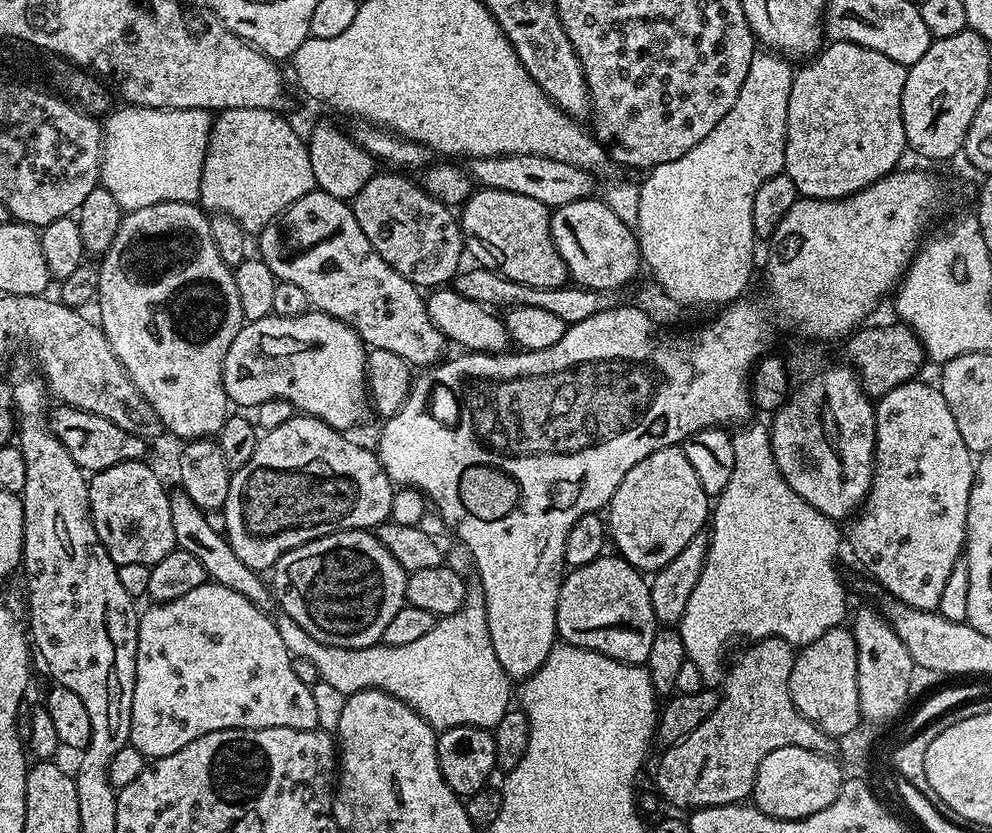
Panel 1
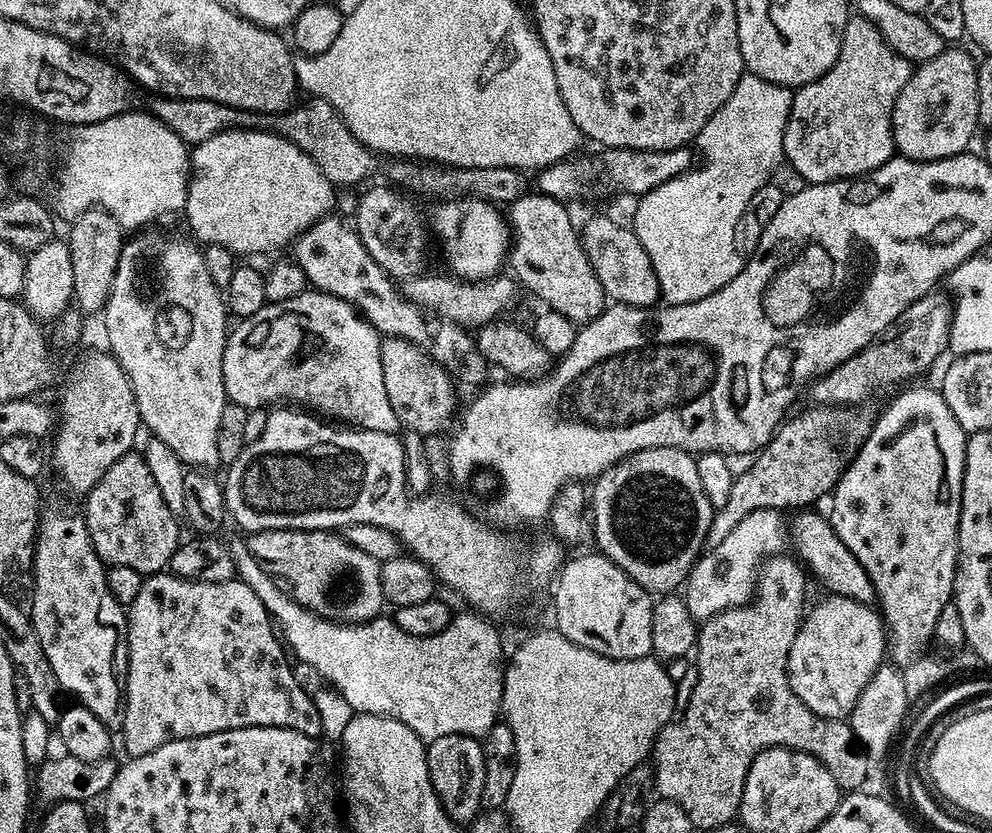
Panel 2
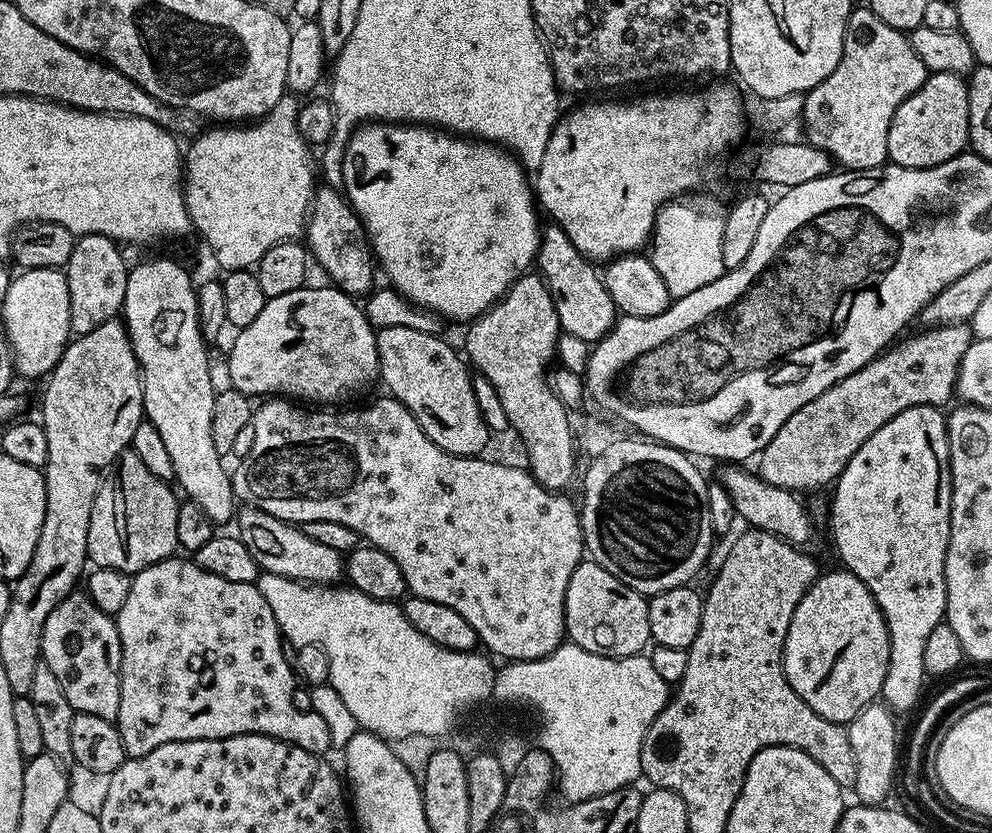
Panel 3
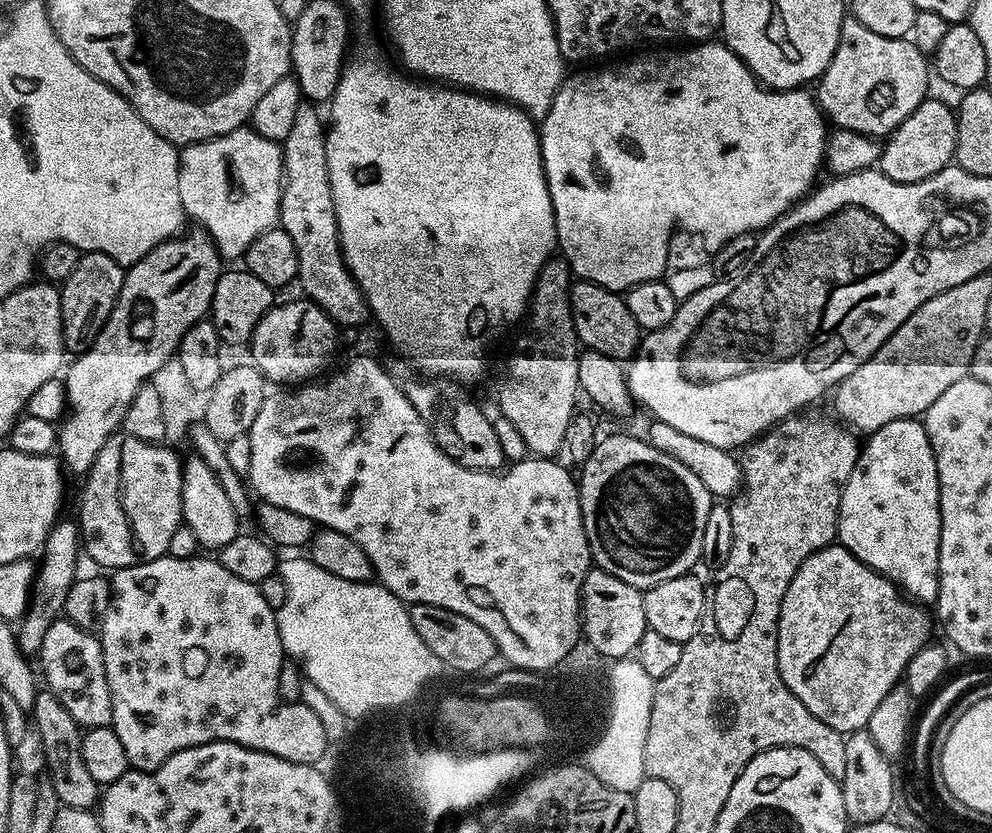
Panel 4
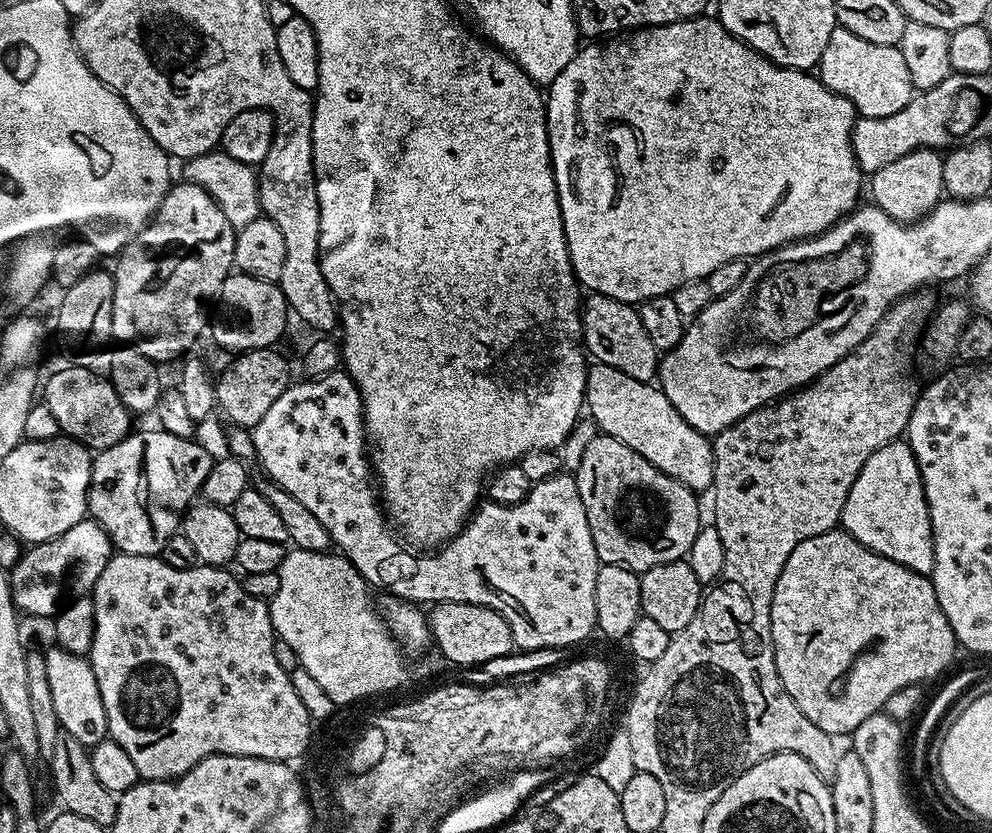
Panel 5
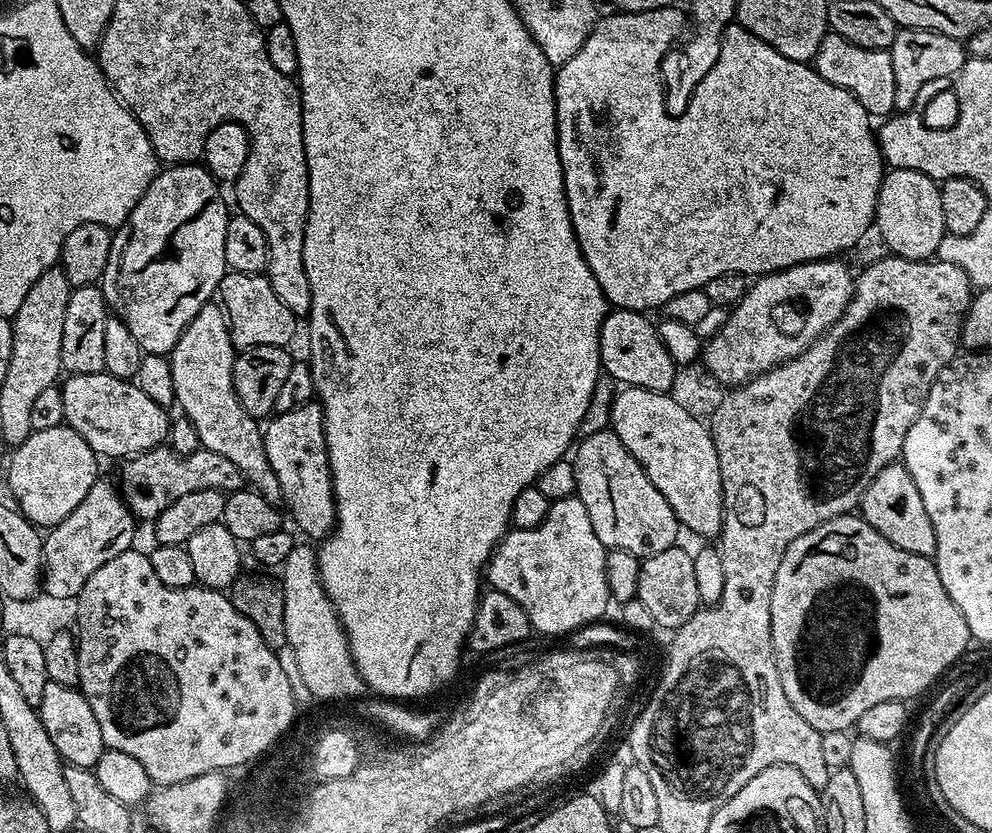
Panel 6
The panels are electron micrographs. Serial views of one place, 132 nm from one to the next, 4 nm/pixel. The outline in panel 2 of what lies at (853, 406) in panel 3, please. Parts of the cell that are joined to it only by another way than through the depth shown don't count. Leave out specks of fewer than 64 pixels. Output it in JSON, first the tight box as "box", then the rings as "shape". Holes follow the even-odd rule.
{"box":[704,406,873,549],"shape":[[[808,406],[805,412],[794,416],[781,423],[770,443],[755,453],[753,460],[756,461],[736,476],[726,506],[713,511],[710,530],[704,539],[709,549],[722,543],[730,535],[730,530],[734,530],[746,514],[754,514],[754,510],[804,510],[815,505],[812,504],[815,500],[823,496],[825,499],[840,481],[846,467],[844,436],[848,439],[849,449],[855,450],[870,434],[873,422],[871,415],[867,416],[864,410],[852,406]]]}

